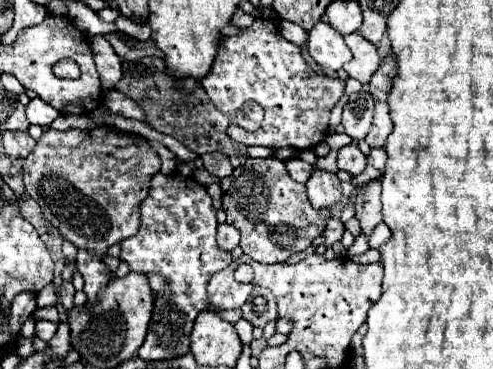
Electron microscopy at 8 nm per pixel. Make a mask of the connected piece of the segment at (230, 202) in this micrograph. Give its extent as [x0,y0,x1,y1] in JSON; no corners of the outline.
[221,159,331,263]

